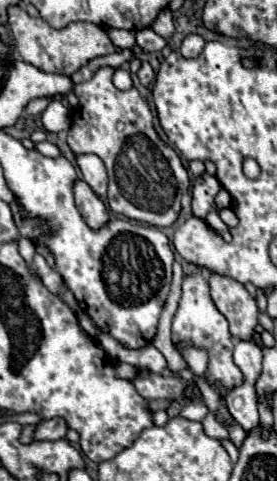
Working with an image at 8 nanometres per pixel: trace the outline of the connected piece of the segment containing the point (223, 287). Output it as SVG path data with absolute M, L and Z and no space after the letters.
M213 273L209 279L211 297L217 309L227 317L231 335L237 339L249 339L257 325L257 303L247 293L247 289L233 281L231 277L223 277Z

